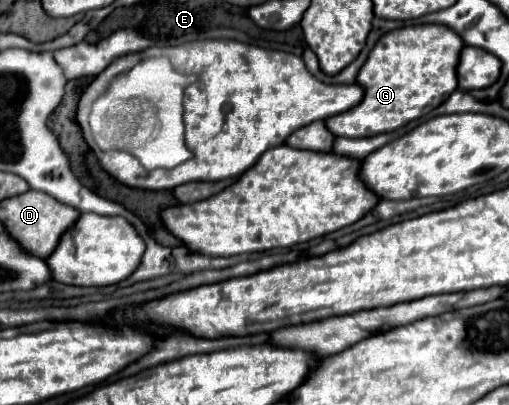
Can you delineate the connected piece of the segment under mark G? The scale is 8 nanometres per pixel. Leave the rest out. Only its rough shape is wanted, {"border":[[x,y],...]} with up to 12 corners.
{"border":[[438,24],[384,34],[364,98],[334,136],[394,132],[456,88],[462,40]]}

